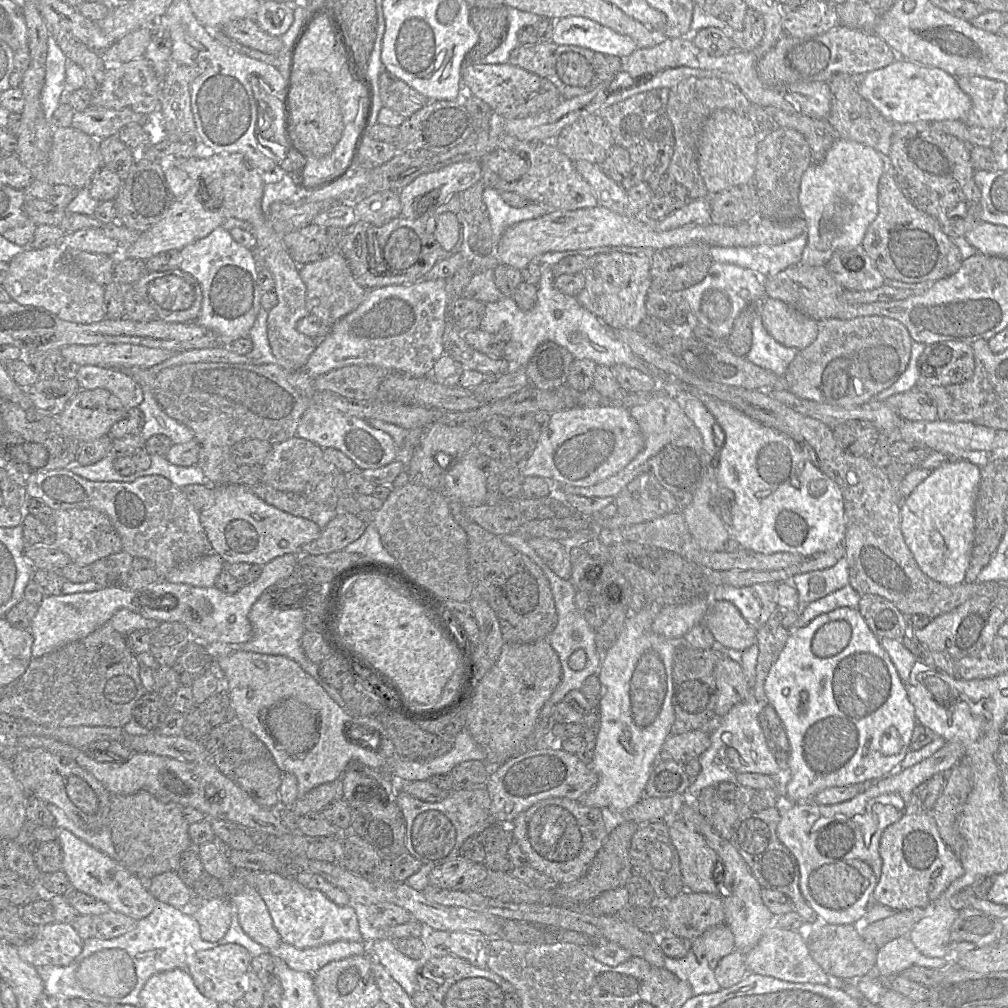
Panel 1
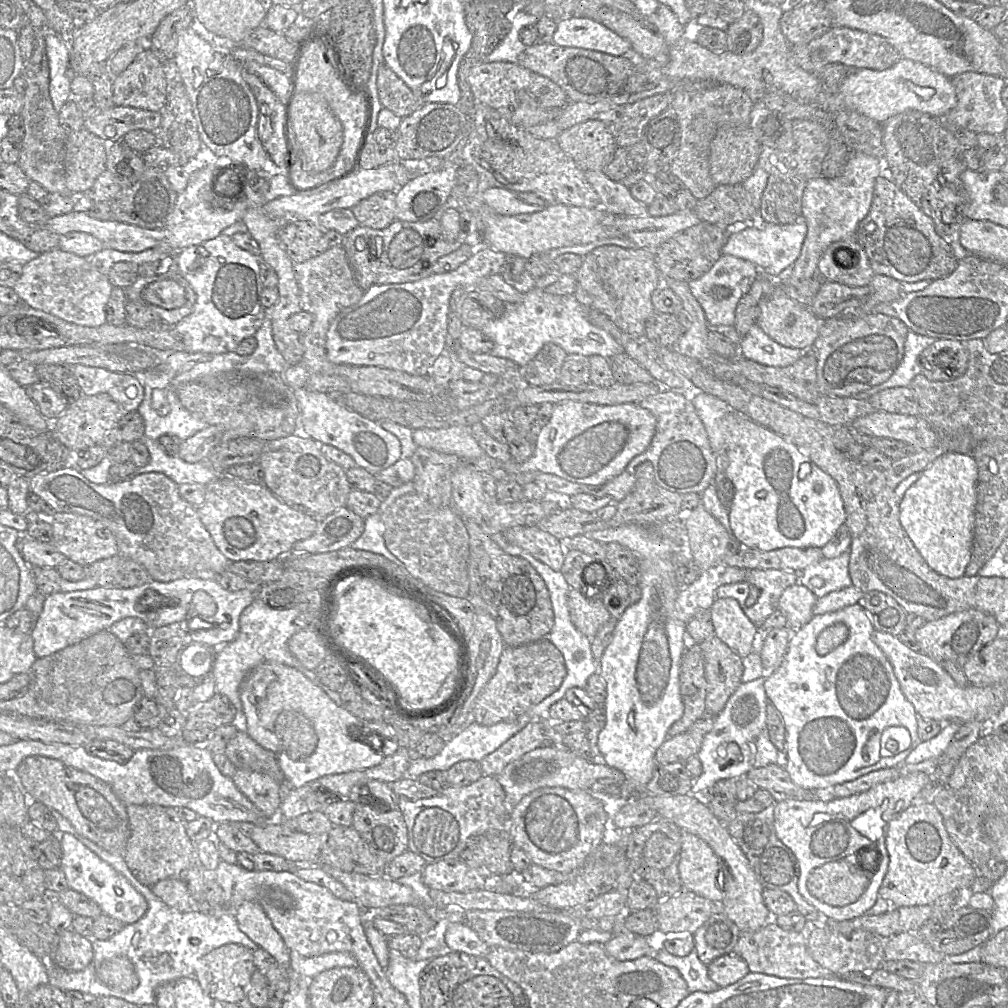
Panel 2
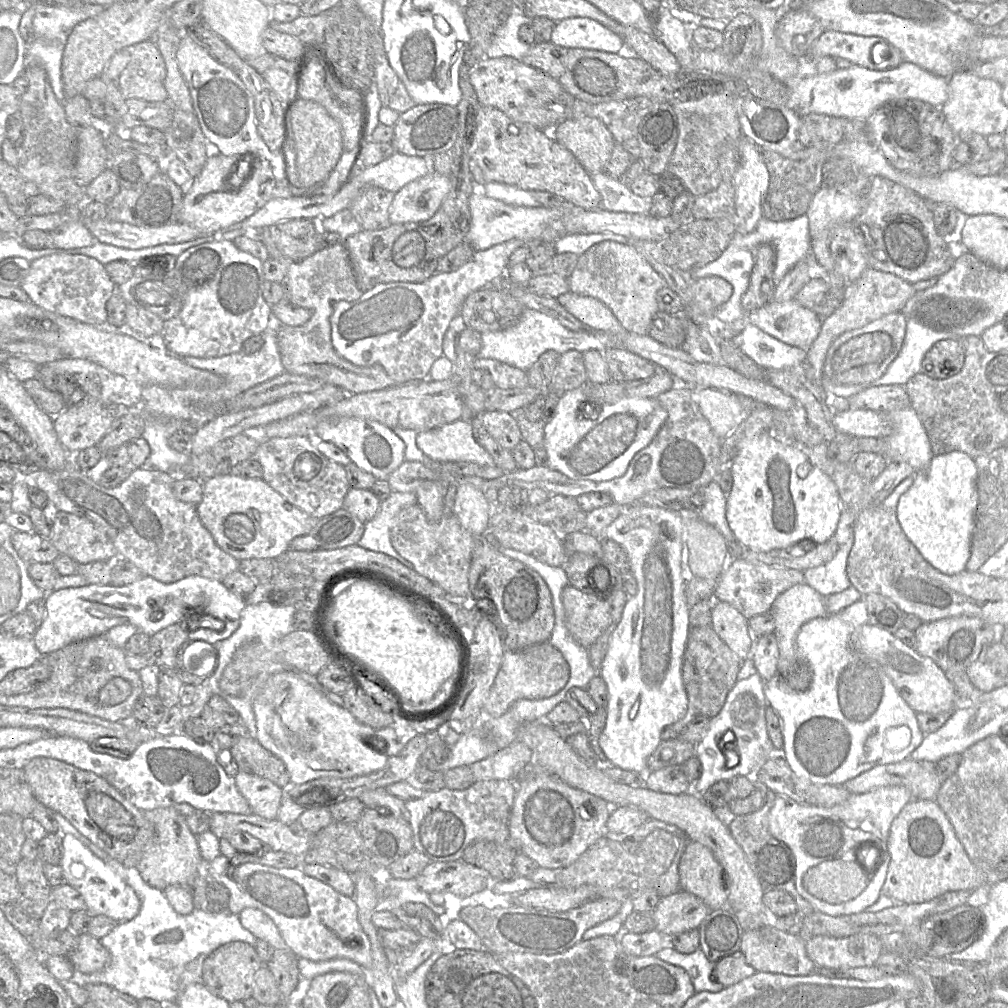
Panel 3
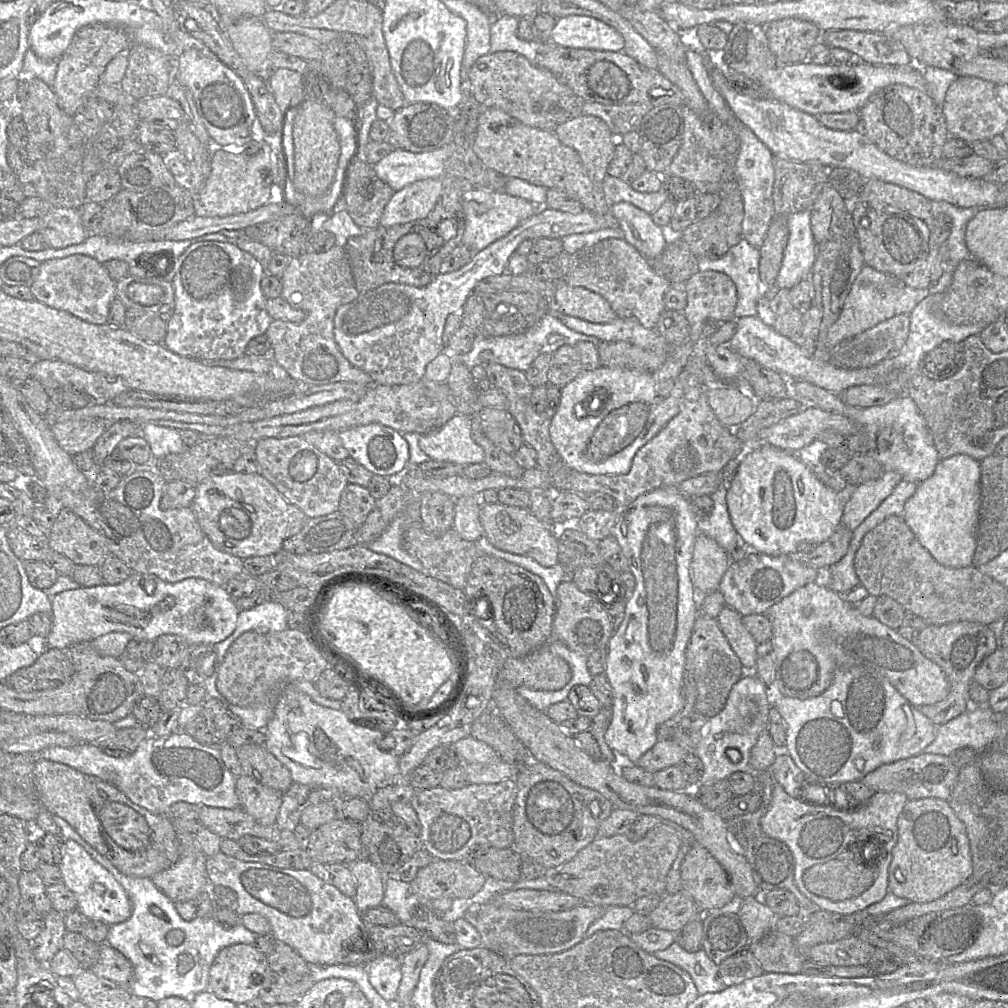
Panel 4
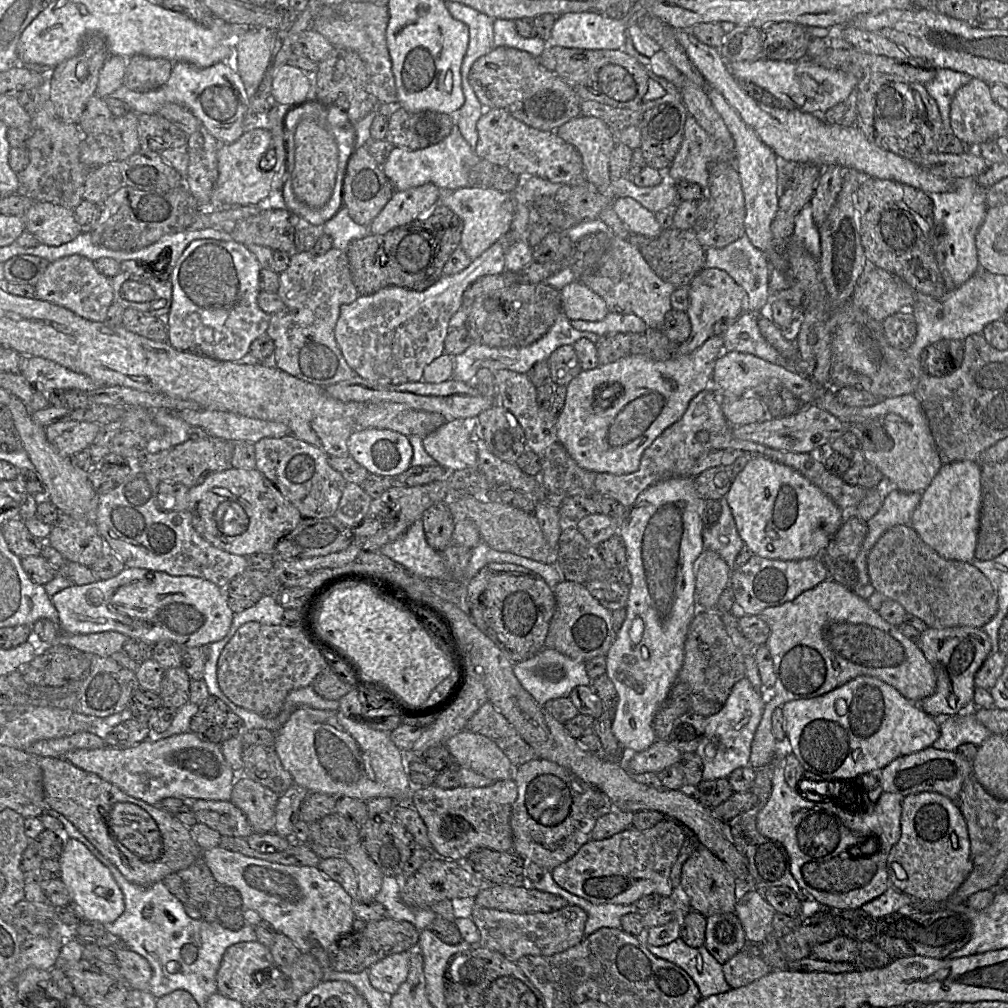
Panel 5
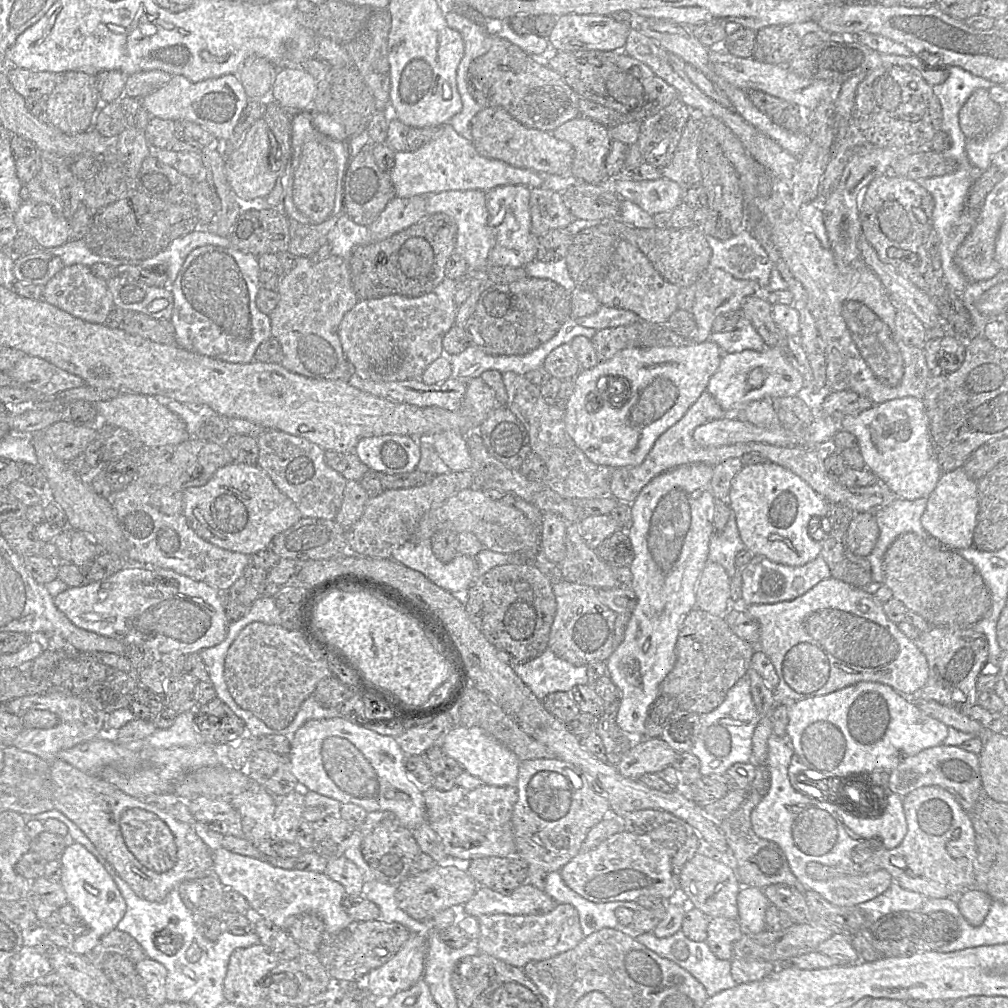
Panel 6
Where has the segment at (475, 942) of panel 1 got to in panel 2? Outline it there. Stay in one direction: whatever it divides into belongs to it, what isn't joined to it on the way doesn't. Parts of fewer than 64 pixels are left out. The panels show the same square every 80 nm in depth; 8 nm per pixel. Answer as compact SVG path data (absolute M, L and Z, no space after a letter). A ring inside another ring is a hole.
M465 922L449 923L444 929L444 940L451 951L476 957L486 957L488 945Z

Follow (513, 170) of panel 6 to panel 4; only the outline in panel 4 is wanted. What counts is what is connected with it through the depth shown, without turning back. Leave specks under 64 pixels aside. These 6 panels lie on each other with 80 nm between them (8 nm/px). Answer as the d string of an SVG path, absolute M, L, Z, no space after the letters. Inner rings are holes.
M453 139L441 148L428 152L415 153L394 149L372 166L378 178L396 192L416 181L443 179L445 161L454 151Z

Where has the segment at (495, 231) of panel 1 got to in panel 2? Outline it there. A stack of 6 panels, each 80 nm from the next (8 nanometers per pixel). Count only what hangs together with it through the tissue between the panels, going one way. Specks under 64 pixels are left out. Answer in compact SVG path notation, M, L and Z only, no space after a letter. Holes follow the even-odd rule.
M489 188L482 194L483 202L495 212L505 216L531 214L543 210L541 206L523 202L512 192L502 188Z

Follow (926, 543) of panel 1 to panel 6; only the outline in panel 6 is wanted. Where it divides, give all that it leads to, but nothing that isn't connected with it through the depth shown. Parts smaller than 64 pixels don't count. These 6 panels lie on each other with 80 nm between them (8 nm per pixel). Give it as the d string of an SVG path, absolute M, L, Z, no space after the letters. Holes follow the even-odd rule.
M963 467L942 473L927 506L921 523L929 536L937 538L948 549L958 551L973 546L973 535L979 510L977 481L967 476Z

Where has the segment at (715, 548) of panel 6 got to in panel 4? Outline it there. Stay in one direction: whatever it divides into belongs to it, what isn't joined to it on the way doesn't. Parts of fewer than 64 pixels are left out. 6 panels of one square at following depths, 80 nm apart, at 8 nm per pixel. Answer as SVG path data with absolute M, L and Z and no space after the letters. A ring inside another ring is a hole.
M721 484L710 495L713 509L706 518L697 518L699 533L715 540L728 554L740 545L741 536L732 525L726 502L728 485Z

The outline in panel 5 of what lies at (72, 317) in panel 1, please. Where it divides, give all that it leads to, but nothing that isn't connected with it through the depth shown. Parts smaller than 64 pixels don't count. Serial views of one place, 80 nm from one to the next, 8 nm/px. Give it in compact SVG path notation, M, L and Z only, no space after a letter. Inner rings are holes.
M70 255L50 262L34 287L35 298L64 307L94 322L106 322L108 309L114 302L111 279L101 274L93 261L80 255Z

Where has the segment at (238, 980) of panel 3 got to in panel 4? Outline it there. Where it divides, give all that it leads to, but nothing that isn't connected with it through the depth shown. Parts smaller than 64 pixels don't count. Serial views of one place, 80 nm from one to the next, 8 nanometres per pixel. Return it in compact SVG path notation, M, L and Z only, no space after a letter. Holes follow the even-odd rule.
M234 944L220 950L216 955L210 971L208 990L218 998L235 1004L243 1004L256 998L261 990L261 980L265 971L271 970L268 956L260 952L253 944Z

